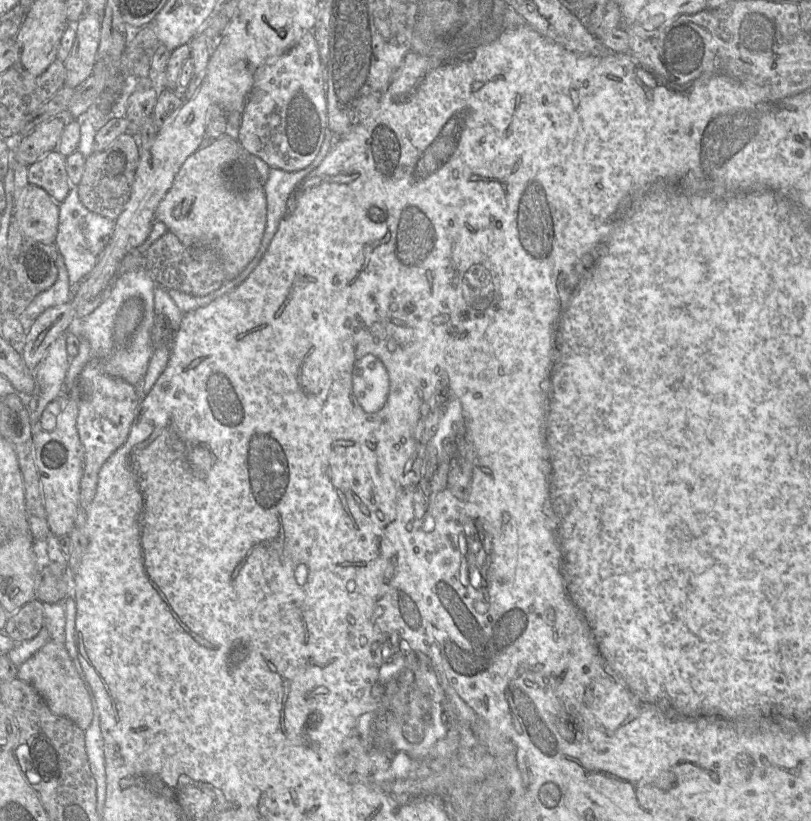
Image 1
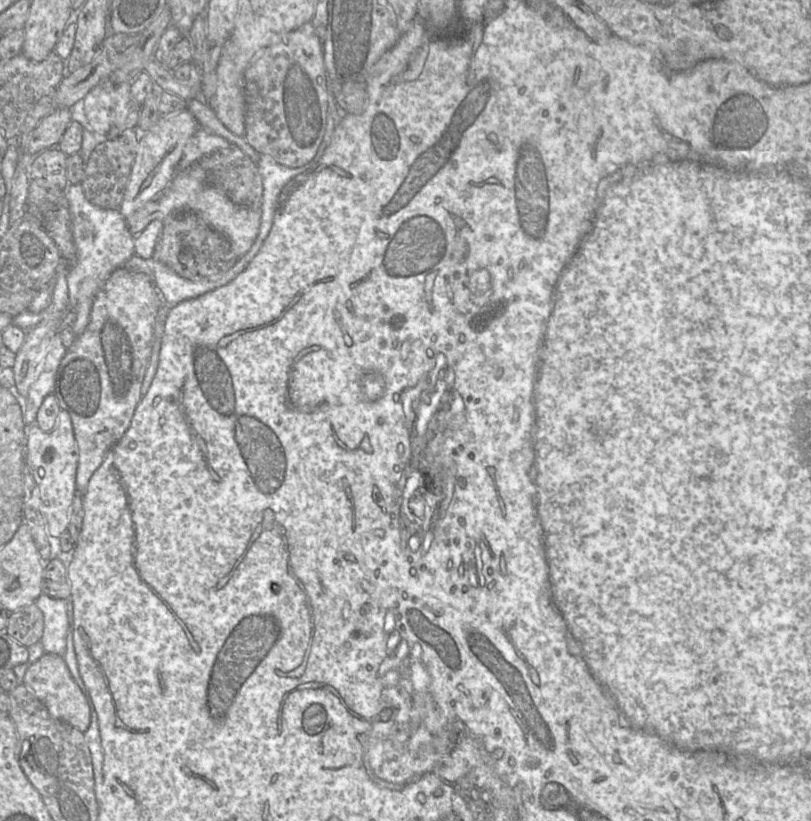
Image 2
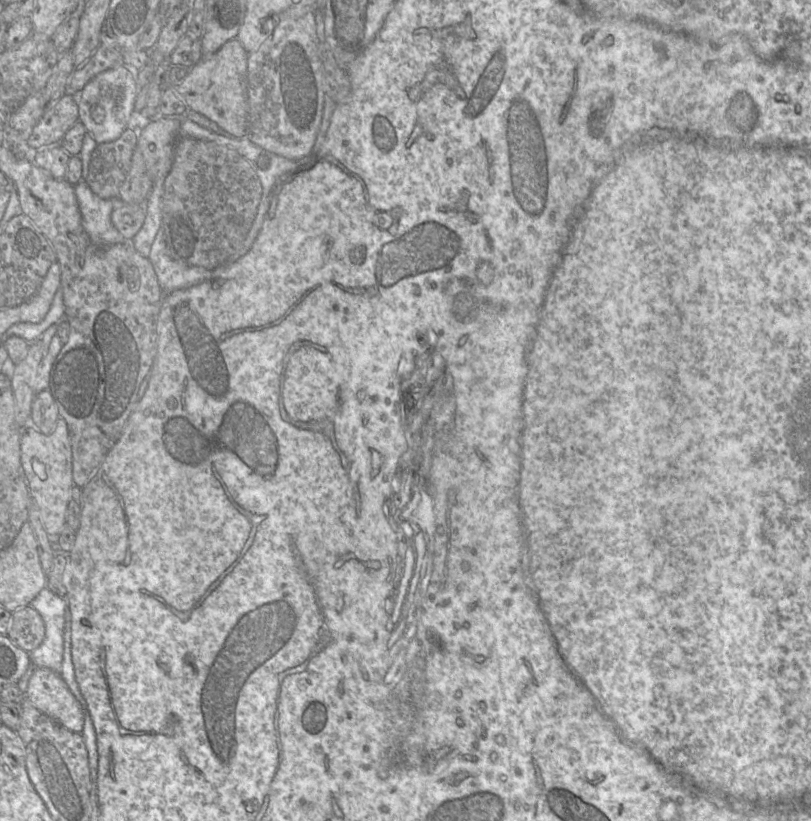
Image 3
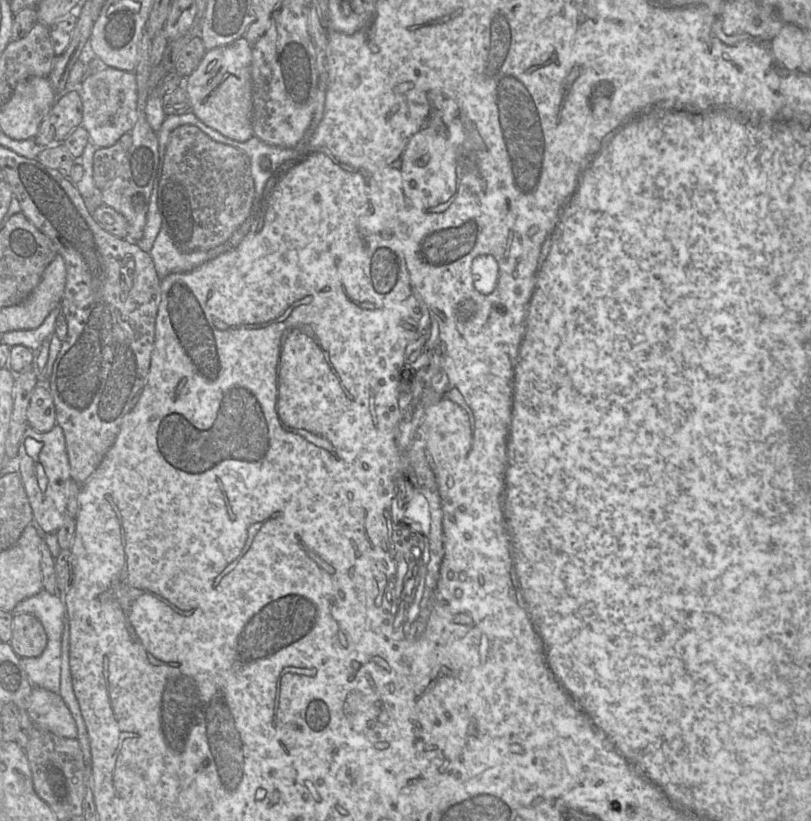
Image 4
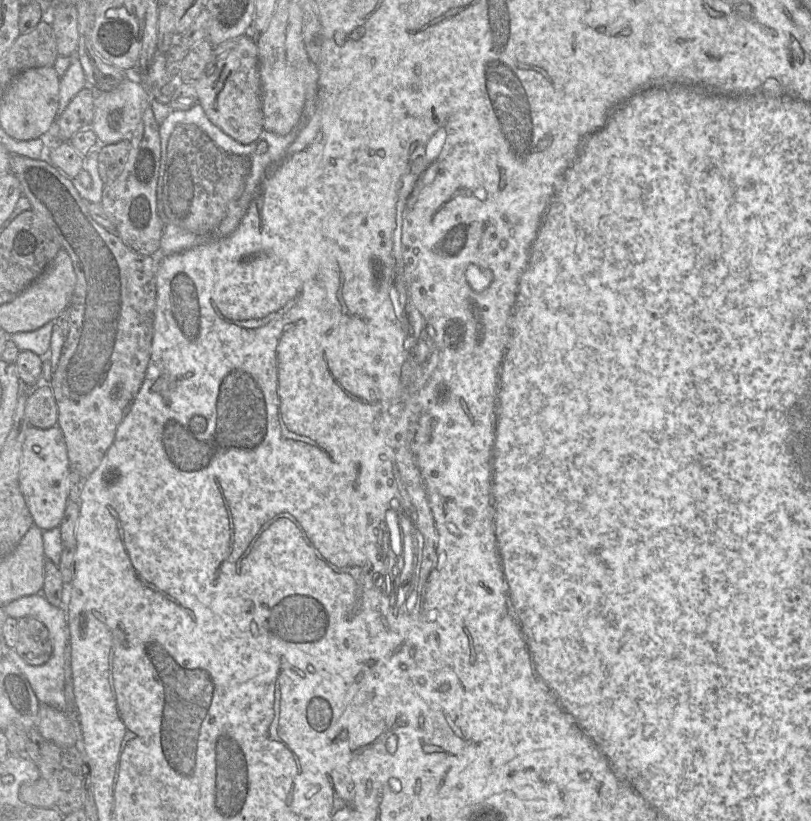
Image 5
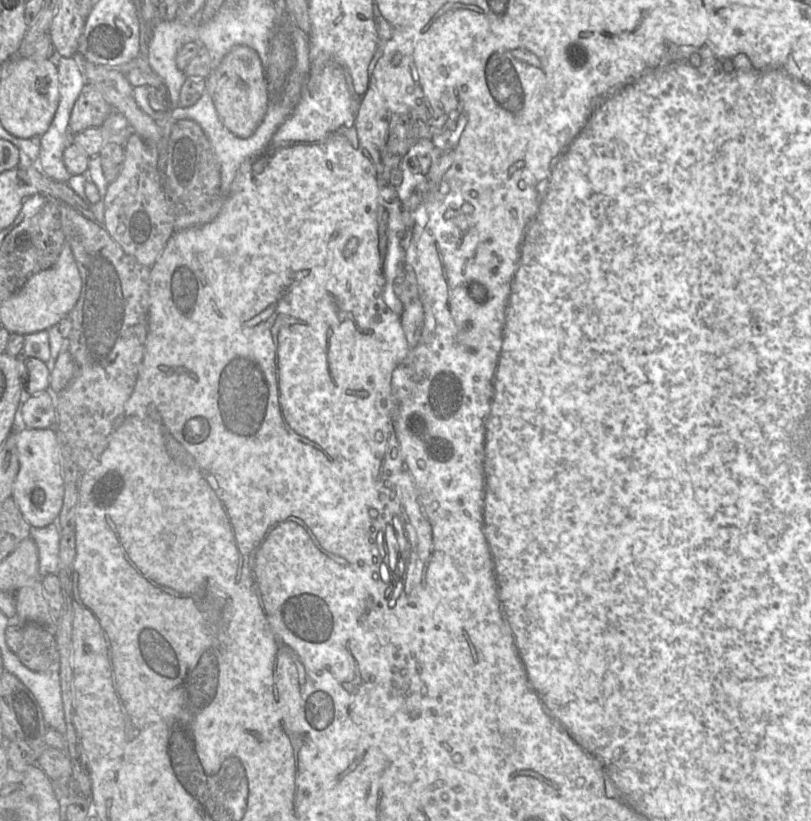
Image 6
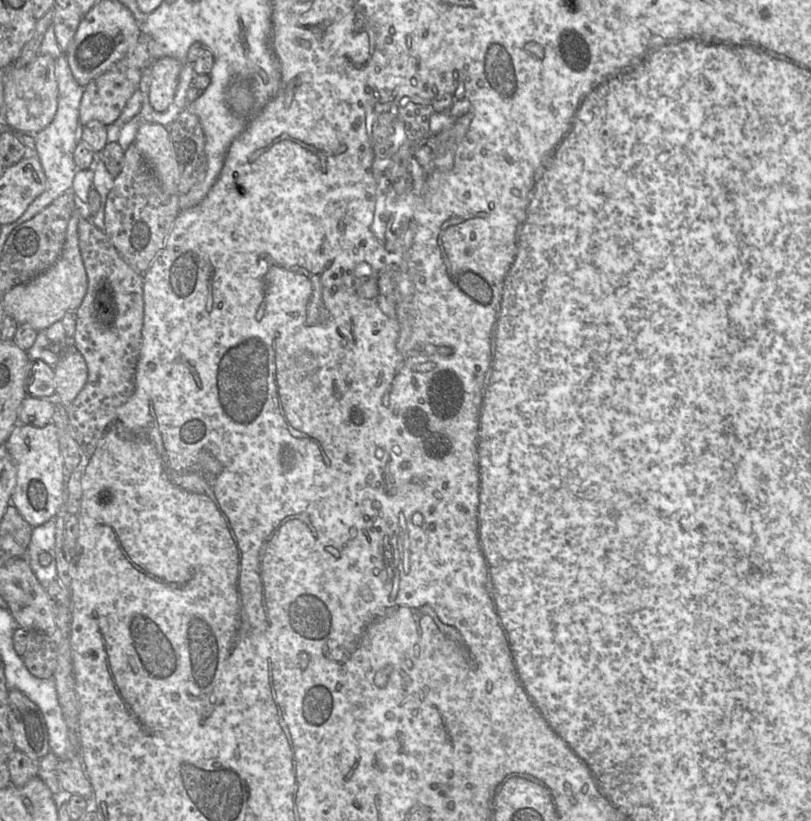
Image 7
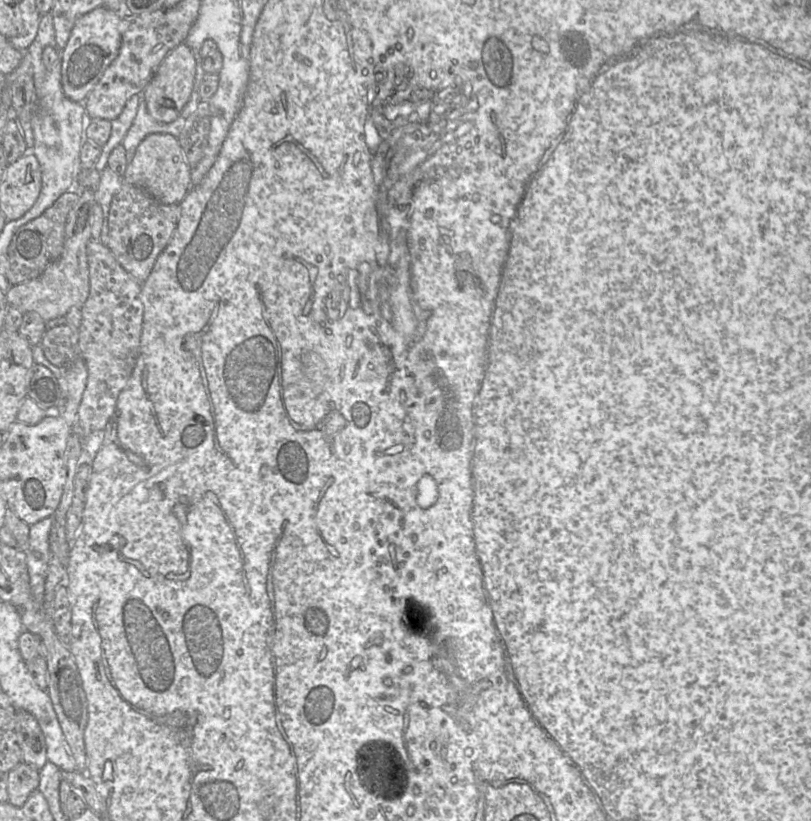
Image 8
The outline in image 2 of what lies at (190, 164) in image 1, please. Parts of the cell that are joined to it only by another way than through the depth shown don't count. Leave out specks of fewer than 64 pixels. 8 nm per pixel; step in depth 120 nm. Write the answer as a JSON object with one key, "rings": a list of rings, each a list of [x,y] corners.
{"rings":[[[195,163],[176,174],[167,188],[157,198],[146,203],[129,216],[126,219],[127,228],[135,239],[152,221],[164,221],[173,213],[180,212],[192,212],[198,215],[215,231],[225,236],[238,259],[251,249],[259,232],[261,208],[251,209],[234,204],[221,191],[208,184],[206,171],[199,163]]]}

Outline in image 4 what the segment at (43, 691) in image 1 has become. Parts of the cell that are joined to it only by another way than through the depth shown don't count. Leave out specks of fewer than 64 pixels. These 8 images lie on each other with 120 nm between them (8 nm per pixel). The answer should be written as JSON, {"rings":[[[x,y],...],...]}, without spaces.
{"rings":[[[33,687],[28,698],[27,712],[35,727],[60,737],[77,739],[75,720],[59,693]]]}

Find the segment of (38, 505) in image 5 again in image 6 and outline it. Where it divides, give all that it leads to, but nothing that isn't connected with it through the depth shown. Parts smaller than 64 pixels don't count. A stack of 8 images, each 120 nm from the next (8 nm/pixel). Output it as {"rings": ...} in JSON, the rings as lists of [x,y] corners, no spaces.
{"rings":[[[25,428],[17,432],[17,450],[19,472],[13,484],[12,498],[31,527],[45,527],[57,522],[63,504],[65,483],[56,431],[53,428]]]}

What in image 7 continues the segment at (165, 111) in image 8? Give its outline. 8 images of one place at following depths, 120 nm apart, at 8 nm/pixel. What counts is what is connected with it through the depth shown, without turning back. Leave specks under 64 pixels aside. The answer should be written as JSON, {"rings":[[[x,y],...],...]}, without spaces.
{"rings":[[[162,57],[151,68],[149,101],[156,112],[164,112],[174,100],[182,64],[175,58]]]}

